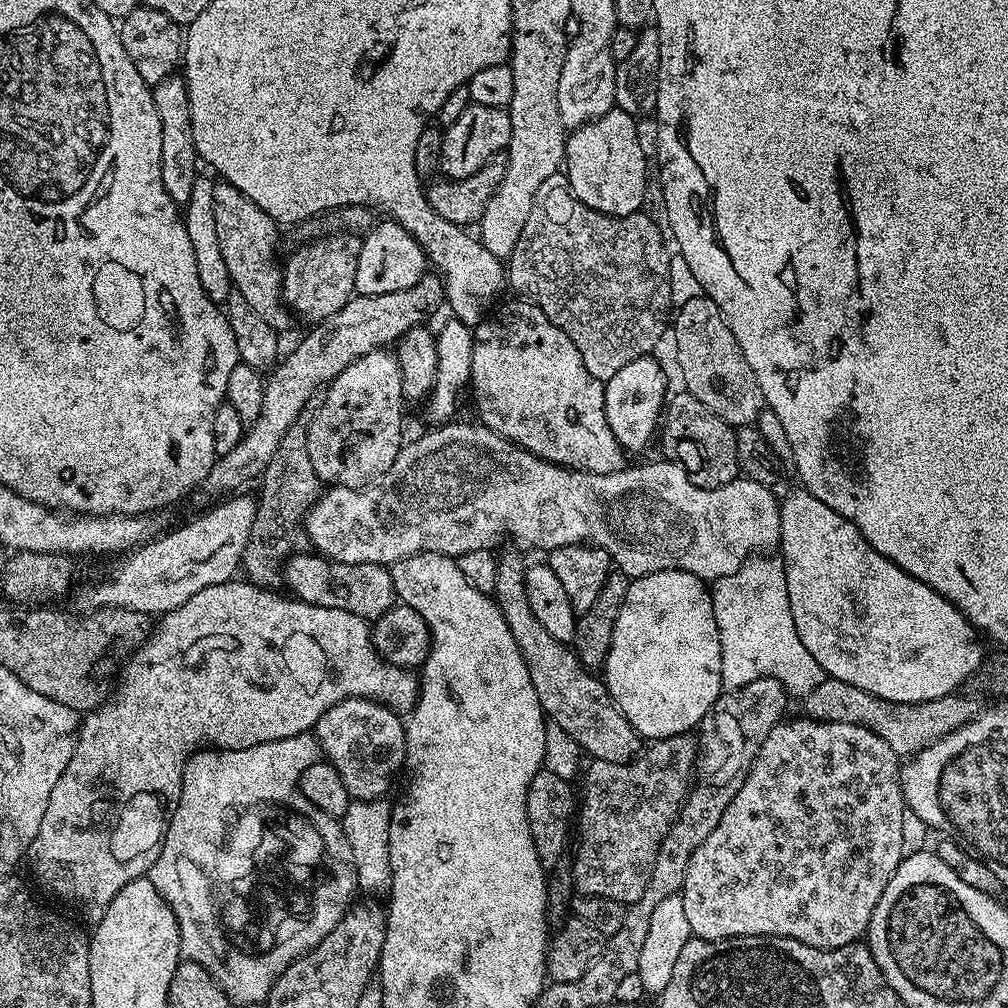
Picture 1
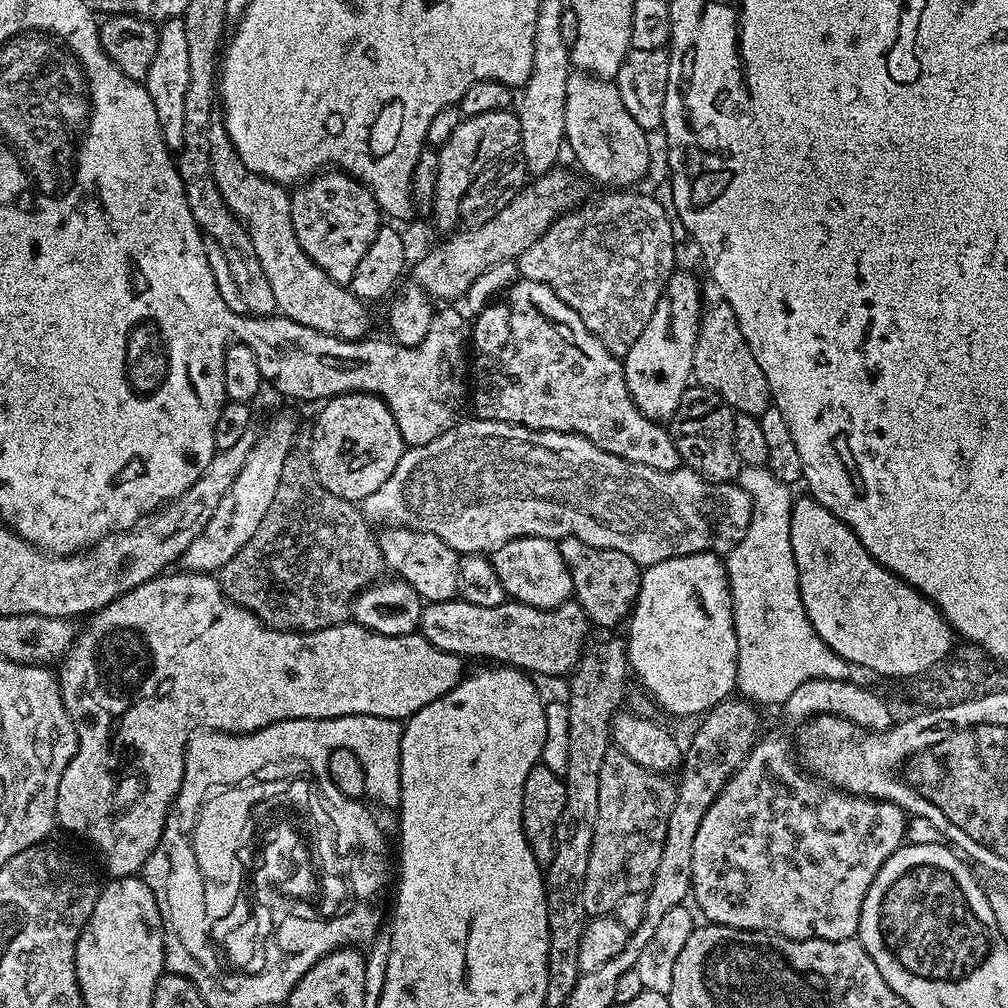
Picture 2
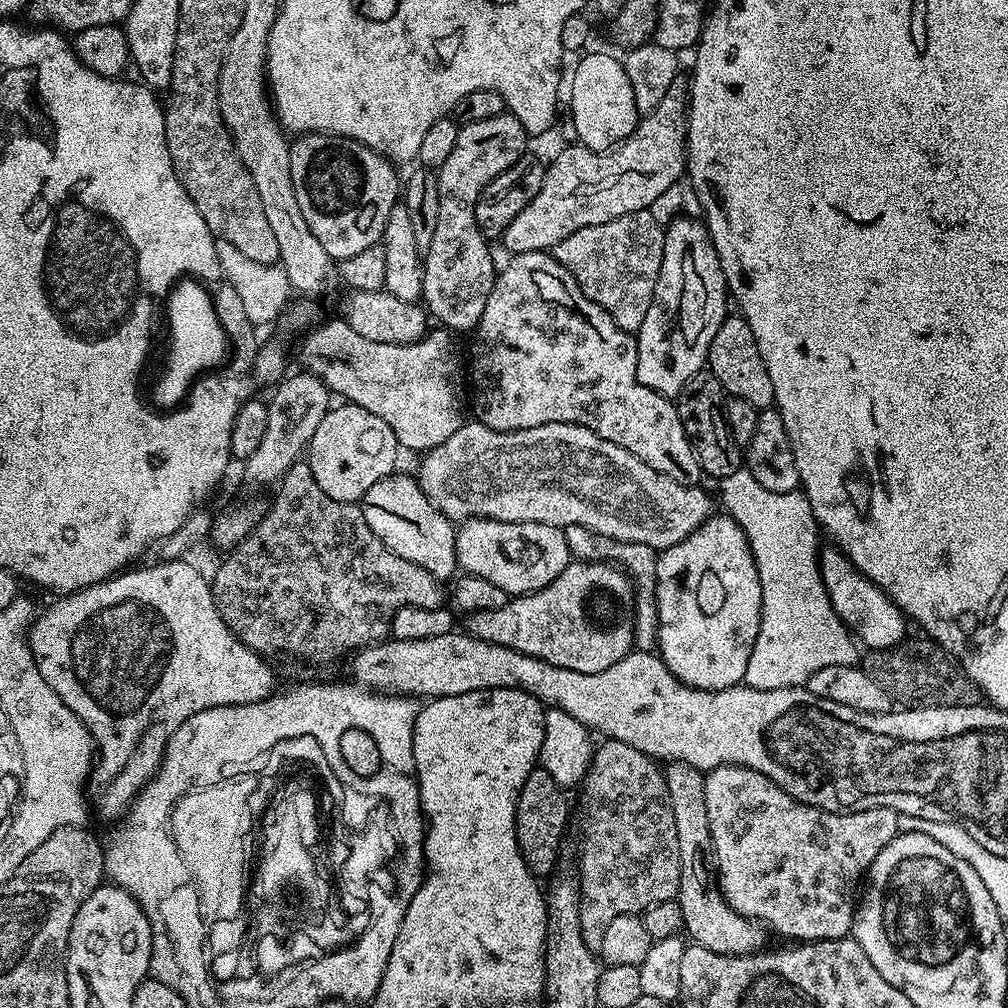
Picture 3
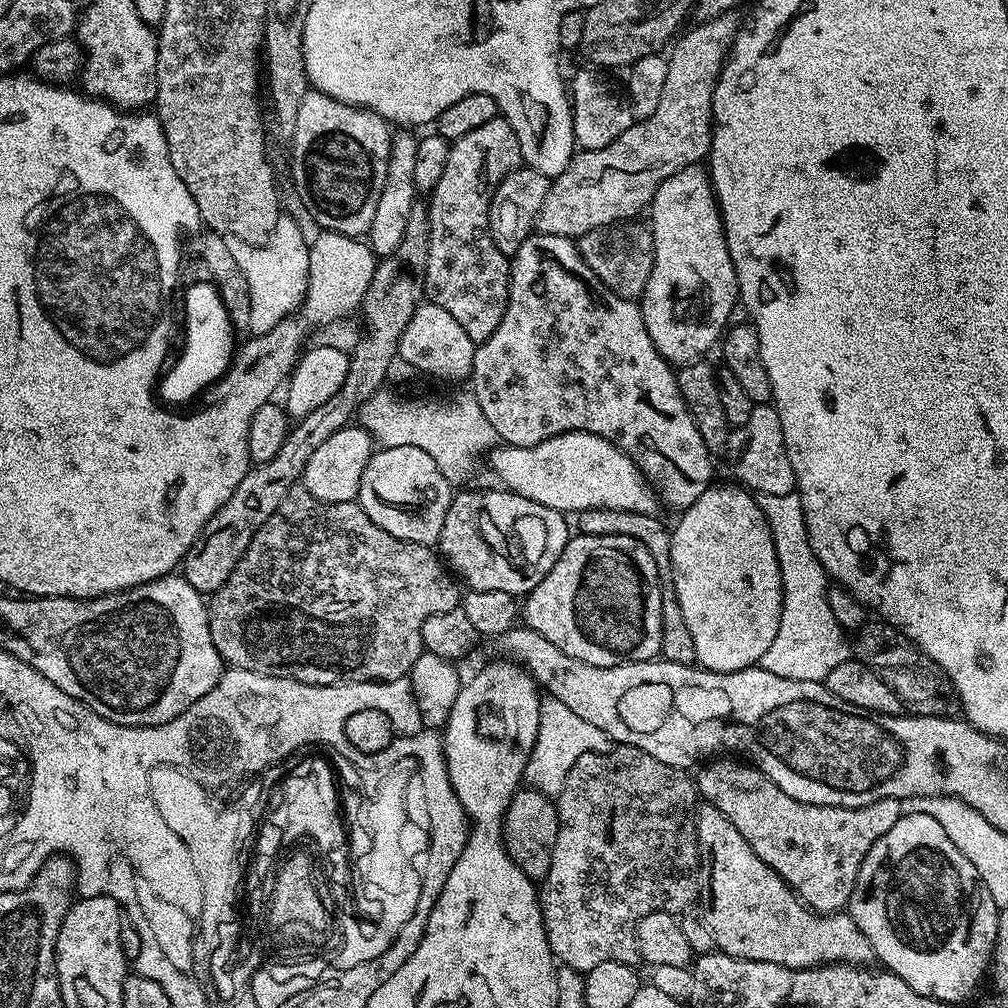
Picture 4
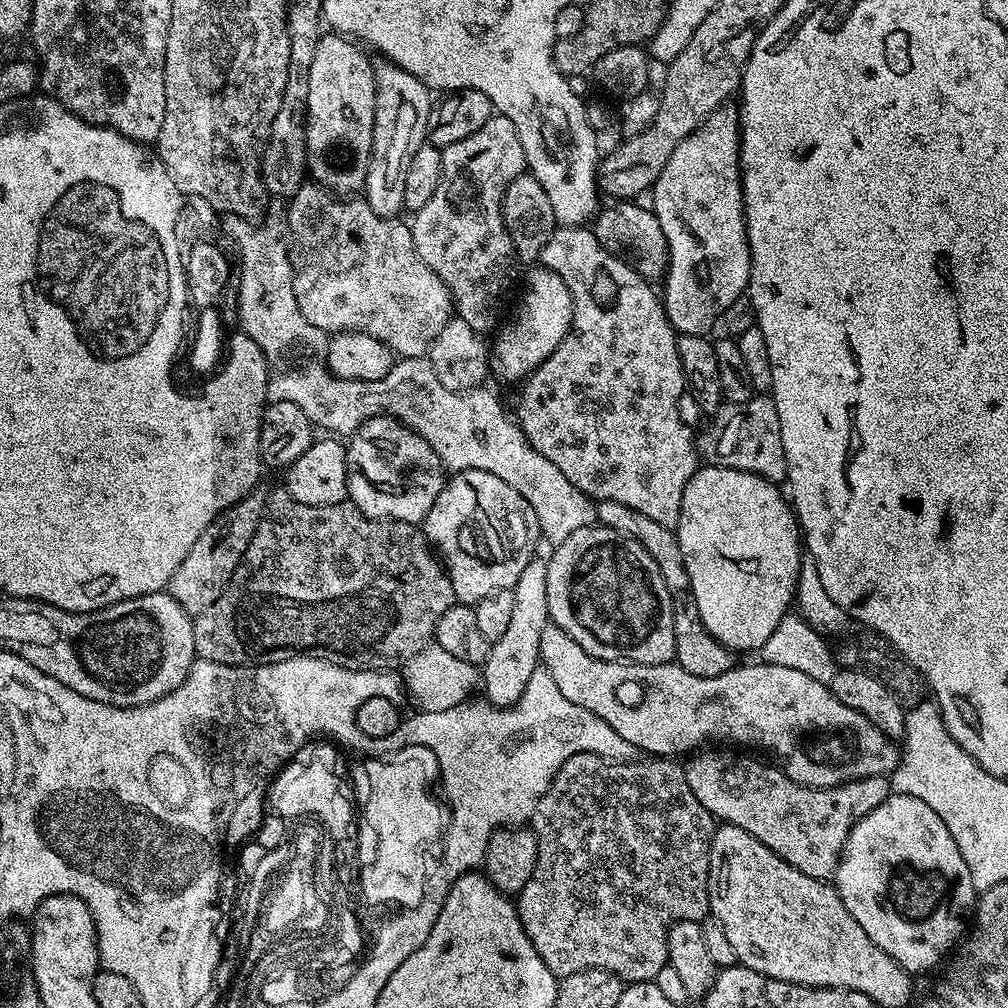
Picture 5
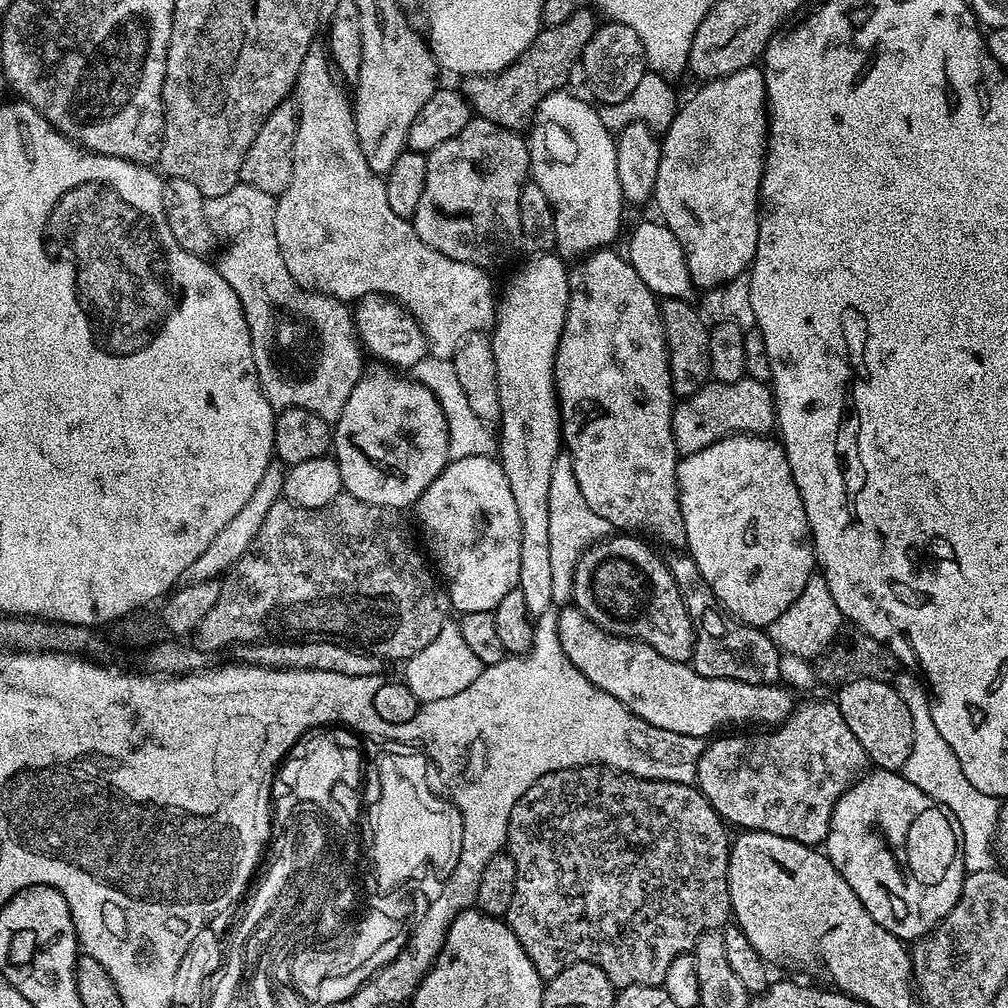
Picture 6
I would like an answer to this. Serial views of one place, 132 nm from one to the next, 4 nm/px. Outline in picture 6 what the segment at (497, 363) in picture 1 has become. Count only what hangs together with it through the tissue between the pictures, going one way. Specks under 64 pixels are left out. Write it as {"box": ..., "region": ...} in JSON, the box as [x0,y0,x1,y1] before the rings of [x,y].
{"box":[554,250,686,550],"region":[[[597,250],[588,253],[579,262],[571,265],[568,274],[570,302],[568,303],[568,313],[564,323],[564,333],[560,335],[560,345],[556,351],[556,361],[554,362],[556,400],[560,403],[562,448],[566,453],[567,460],[572,463],[574,478],[578,482],[578,490],[582,492],[582,498],[586,500],[586,506],[590,506],[590,510],[594,510],[594,514],[599,514],[600,517],[606,518],[606,522],[613,529],[623,530],[628,534],[639,534],[649,541],[657,540],[658,543],[672,548],[668,550],[680,550],[686,545],[686,528],[682,522],[680,491],[676,481],[678,453],[674,446],[674,434],[672,433],[674,393],[672,390],[672,375],[668,365],[668,343],[664,337],[664,327],[660,317],[660,300],[656,293],[650,291],[646,286],[646,282],[642,282],[642,278],[638,278],[638,272],[634,270],[632,263],[621,253],[619,256],[616,252],[608,251],[612,250]]]}

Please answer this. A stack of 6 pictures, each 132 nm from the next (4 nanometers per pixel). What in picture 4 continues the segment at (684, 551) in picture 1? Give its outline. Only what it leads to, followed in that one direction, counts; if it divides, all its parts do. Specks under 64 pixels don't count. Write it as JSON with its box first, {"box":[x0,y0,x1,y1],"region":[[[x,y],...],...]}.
{"box":[491,432,658,516],"region":[[[589,432],[558,434],[525,448],[496,446],[491,456],[492,472],[507,491],[565,514],[605,508],[650,516],[658,508],[657,489],[644,479],[640,467],[618,445]]]}

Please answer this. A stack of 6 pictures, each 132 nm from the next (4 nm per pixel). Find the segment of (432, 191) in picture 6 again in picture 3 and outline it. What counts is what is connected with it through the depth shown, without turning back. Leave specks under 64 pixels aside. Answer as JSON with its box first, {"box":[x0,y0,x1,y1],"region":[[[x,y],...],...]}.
{"box":[422,110,530,333],"region":[[[507,110],[482,122],[470,122],[461,127],[454,150],[436,172],[438,222],[430,250],[422,256],[422,304],[437,325],[453,333],[471,333],[476,329],[498,271],[488,249],[489,237],[482,234],[476,221],[478,198],[502,170],[510,170],[518,158],[525,156],[529,151],[528,140],[530,134],[522,122]]]}

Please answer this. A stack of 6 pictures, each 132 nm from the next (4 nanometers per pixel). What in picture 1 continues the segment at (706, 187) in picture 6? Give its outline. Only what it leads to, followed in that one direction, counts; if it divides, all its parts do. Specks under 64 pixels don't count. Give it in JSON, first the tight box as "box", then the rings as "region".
{"box":[604,355,669,453],"region":[[[651,355],[640,356],[634,362],[626,362],[614,378],[610,378],[604,384],[604,409],[606,410],[606,422],[614,422],[614,438],[618,438],[620,447],[625,453],[640,452],[652,440],[652,435],[657,435],[658,421],[666,407],[666,393],[669,391],[668,380],[664,377],[664,372],[660,369],[660,364]]]}

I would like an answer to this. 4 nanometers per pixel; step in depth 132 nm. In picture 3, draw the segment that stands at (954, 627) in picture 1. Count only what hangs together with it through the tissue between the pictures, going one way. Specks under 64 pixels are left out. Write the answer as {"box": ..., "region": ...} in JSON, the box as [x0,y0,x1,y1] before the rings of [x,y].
{"box":[820,546,910,650],"region":[[[824,546],[820,550],[820,577],[824,580],[824,590],[832,609],[838,614],[841,622],[848,625],[855,639],[865,649],[879,650],[893,648],[905,639],[904,631],[910,628],[904,611],[874,582],[866,579],[857,568],[835,546]]]}

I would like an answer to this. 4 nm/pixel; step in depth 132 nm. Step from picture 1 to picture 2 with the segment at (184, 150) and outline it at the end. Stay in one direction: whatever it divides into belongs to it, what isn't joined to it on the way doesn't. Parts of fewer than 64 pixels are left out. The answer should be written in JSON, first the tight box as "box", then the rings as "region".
{"box":[142,19,190,150],"region":[[[183,19],[163,21],[158,28],[158,54],[154,54],[154,62],[150,62],[150,74],[142,81],[144,89],[150,94],[150,102],[154,102],[154,111],[158,114],[158,126],[162,130],[162,138],[170,150],[180,150],[184,146],[186,130],[186,90],[190,86],[190,53],[186,26]]]}

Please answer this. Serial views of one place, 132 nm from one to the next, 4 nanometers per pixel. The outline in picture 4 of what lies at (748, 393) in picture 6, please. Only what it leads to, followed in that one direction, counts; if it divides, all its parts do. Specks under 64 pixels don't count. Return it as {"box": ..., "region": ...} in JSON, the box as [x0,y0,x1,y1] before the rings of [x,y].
{"box":[726,404,796,496],"region":[[[757,404],[747,422],[735,425],[728,433],[726,457],[732,472],[743,487],[760,496],[790,494],[796,490],[794,470],[786,454],[780,415],[772,404]]]}

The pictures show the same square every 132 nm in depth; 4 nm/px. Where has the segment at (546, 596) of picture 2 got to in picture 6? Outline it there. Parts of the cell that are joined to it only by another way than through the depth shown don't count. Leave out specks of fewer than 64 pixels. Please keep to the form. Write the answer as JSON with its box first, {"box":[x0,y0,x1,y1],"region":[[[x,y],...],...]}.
{"box":[414,456,522,613],"region":[[[492,456],[458,458],[448,463],[426,486],[414,505],[416,520],[425,534],[432,536],[436,560],[444,567],[449,605],[457,613],[489,612],[518,585],[518,566],[522,558],[522,522],[510,482],[506,482],[503,463]]]}

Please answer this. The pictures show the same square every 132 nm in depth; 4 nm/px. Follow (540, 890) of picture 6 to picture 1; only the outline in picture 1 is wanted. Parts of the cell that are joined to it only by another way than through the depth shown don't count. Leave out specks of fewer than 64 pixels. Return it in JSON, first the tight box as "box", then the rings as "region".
{"box":[570,734,697,906],"region":[[[685,734],[653,740],[626,762],[589,763],[588,789],[578,800],[580,841],[576,857],[570,860],[577,893],[600,895],[622,906],[642,898],[642,890],[650,882],[650,870],[654,870],[654,858],[658,858],[658,846],[662,846],[662,838],[666,838],[688,797],[697,751],[697,737]]]}

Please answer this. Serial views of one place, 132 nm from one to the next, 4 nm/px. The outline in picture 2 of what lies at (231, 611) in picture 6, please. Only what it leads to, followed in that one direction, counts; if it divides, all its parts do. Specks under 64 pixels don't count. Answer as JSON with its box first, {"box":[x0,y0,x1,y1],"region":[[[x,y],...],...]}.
{"box":[220,442,386,632],"region":[[[297,442],[290,454],[286,454],[274,502],[270,502],[266,518],[262,518],[258,530],[254,530],[254,538],[250,538],[250,542],[246,542],[246,546],[220,569],[220,588],[226,598],[253,612],[265,626],[274,630],[313,632],[343,624],[349,619],[353,598],[369,584],[377,583],[386,572],[379,539],[374,532],[372,536],[371,531],[363,511],[353,501],[338,498],[322,486],[314,470],[309,445]]]}

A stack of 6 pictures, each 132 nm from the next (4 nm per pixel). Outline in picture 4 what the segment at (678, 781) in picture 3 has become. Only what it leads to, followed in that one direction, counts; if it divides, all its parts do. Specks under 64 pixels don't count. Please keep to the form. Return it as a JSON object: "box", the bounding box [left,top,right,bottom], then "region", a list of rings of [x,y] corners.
{"box":[696,802,874,968],"region":[[[707,802],[701,803],[696,810],[696,833],[700,835],[700,847],[706,853],[706,868],[708,864],[708,917],[706,917],[706,923],[710,931],[712,931],[715,947],[723,952],[725,956],[737,956],[740,960],[770,962],[783,968],[816,968],[820,964],[868,966],[873,963],[874,953],[870,942],[866,938],[866,934],[862,934],[862,930],[858,930],[858,926],[851,914],[844,910],[827,914],[813,912],[775,870],[770,866],[766,866],[766,862],[762,862],[762,858],[758,858],[758,854],[754,854],[750,842],[746,842],[746,838],[742,838],[742,834],[738,834],[734,822],[730,822],[730,818],[726,818],[726,814],[722,814],[722,810],[718,810],[714,805]]]}

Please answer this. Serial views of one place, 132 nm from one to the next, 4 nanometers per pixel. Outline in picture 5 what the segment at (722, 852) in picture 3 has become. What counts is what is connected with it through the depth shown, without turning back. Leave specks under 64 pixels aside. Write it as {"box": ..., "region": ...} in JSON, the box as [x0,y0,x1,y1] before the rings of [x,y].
{"box":[684,750,847,881],"region":[[[708,750],[697,751],[691,757],[684,773],[694,798],[706,806],[713,818],[746,830],[787,864],[802,870],[802,874],[810,874],[810,878],[827,881],[835,877],[847,836],[844,828],[828,828],[828,808],[808,808],[804,790],[788,792],[792,779],[771,763],[759,764],[748,756],[739,756],[736,750],[704,751]]]}

